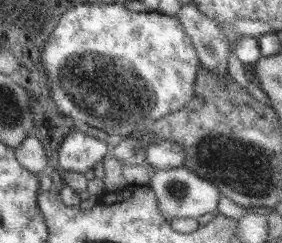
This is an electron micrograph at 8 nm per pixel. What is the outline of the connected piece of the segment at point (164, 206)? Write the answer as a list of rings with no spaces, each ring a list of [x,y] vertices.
[[[185,166],[169,168],[168,170],[155,169],[149,186],[154,191],[158,209],[168,224],[172,219],[178,218],[189,220],[192,223],[206,220],[217,211],[220,202],[221,192],[219,188],[195,172],[190,172]]]

